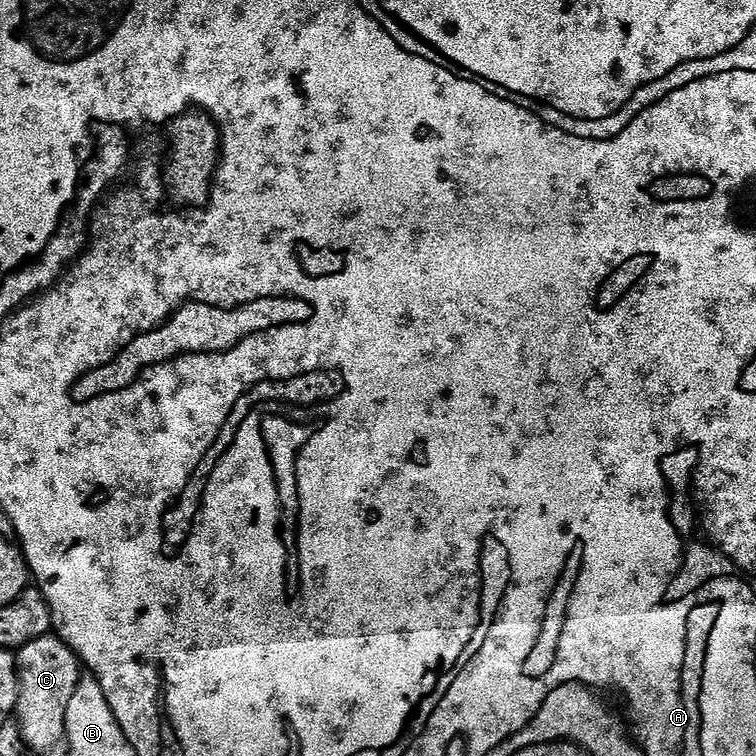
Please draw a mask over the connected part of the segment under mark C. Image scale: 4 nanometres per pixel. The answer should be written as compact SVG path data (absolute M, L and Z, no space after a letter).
M49 634L22 646L15 653L20 693L16 699L15 719L20 719L20 732L25 745L32 748L56 748L65 743L66 710L82 675L76 653L60 637Z

